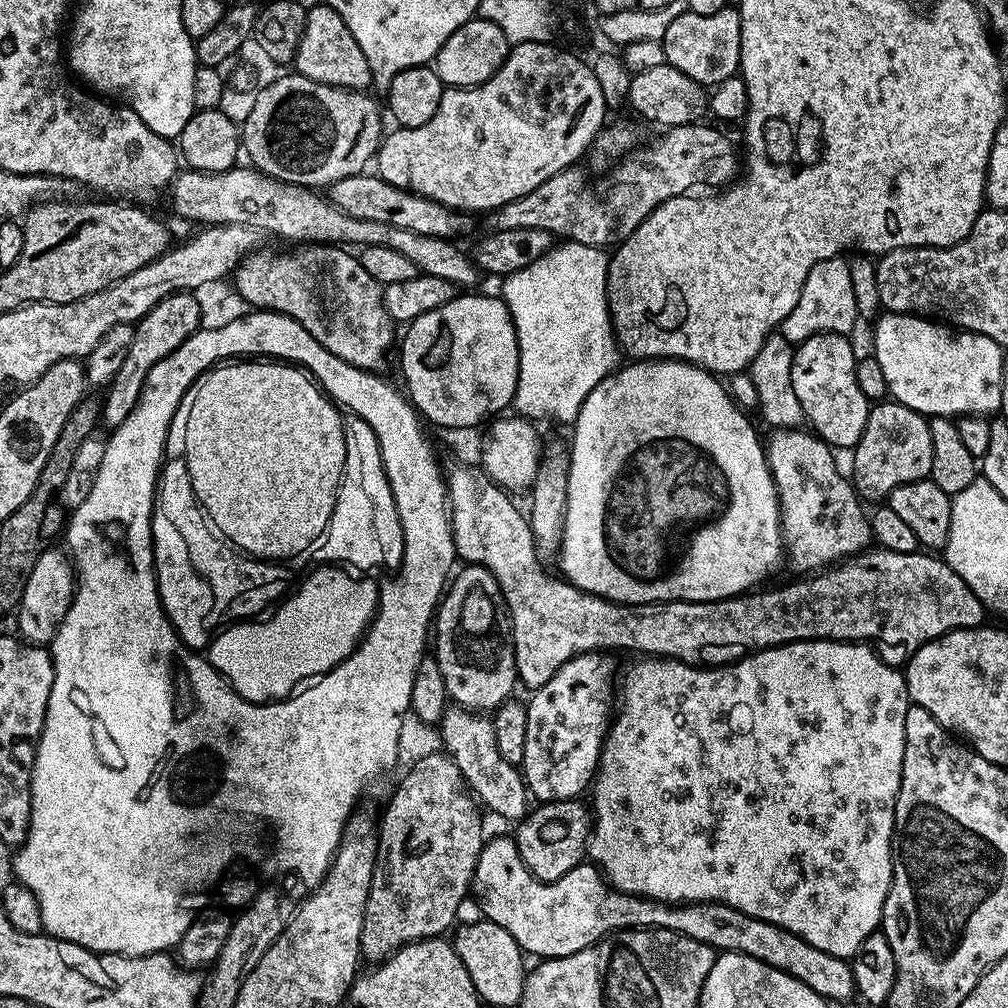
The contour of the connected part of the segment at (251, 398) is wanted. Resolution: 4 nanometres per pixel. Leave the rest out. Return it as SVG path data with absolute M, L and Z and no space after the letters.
M228 362L223 366L213 366L203 372L192 383L188 397L187 439L184 441L183 458L188 467L188 477L194 490L196 503L200 505L209 525L213 529L224 524L224 536L232 536L232 532L240 532L240 540L228 543L236 551L244 553L248 544L244 544L244 536L248 536L248 528L252 528L252 557L260 562L284 562L300 556L311 544L319 545L328 530L328 523L336 505L336 495L340 489L340 480L344 476L346 462L346 434L344 433L345 417L340 416L341 409L322 391L319 384L307 371L288 362Z

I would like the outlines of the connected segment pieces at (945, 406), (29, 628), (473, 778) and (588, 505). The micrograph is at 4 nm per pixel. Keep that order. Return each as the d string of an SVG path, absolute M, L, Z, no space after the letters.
M885 311L883 315L875 321L876 333L872 336L872 344L876 347L876 361L886 374L891 399L897 404L910 406L910 410L922 413L925 418L959 418L973 414L988 418L999 413L1002 402L1002 370L1006 366L1006 360L1005 349L998 342L994 342L994 338L977 332L957 330L947 323L906 312Z
M53 546L45 550L34 562L34 570L30 570L30 578L26 578L26 586L22 590L22 598L15 613L16 624L20 627L19 639L41 646L51 645L61 622L72 605L72 597L76 595L78 583L77 573L67 551Z
M450 706L445 709L438 729L445 751L458 766L466 785L479 803L486 810L488 808L512 820L511 822L523 819L530 808L530 793L524 782L523 773L502 758L491 719L483 713L472 713L459 706Z
M636 360L628 362L623 366L617 367L606 378L602 378L602 382L598 382L598 386L594 386L594 390L590 390L590 394L586 398L586 402L582 402L580 413L576 416L576 423L571 429L572 440L570 439L570 451L572 453L572 461L570 462L570 482L568 483L568 509L564 515L564 536L560 539L560 551L558 559L560 559L560 568L563 579L567 580L573 588L580 588L583 592L588 592L591 596L604 596L607 600L617 600L620 604L661 604L664 600L689 600L690 602L710 602L711 600L729 600L731 596L738 596L747 593L749 590L755 589L759 580L764 580L768 576L768 572L775 570L779 564L782 564L782 557L785 555L784 537L780 530L780 499L776 493L774 486L774 478L768 469L768 457L766 455L765 445L762 443L762 436L756 433L756 428L747 420L745 409L741 408L735 400L732 399L729 389L719 384L717 377L706 369L700 368L696 364L690 364L686 360Z

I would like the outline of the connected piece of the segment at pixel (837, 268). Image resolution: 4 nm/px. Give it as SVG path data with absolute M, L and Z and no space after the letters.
M839 256L834 259L820 260L815 264L810 274L806 276L806 283L802 288L802 294L799 295L798 305L794 306L794 310L783 321L780 327L781 333L773 333L763 344L762 350L755 356L752 365L749 365L748 373L754 382L754 386L758 389L759 410L763 418L771 425L772 428L794 428L799 427L804 421L804 411L801 403L798 402L798 394L794 391L793 386L793 358L795 349L793 344L799 344L808 340L818 333L838 333L840 335L849 335L852 333L858 312L860 316L860 306L858 310L858 300L856 298L856 290L854 288L854 278L850 270L849 264L844 260L845 257Z

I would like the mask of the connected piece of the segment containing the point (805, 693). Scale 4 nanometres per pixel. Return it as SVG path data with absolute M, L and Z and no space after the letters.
M800 640L796 644L783 644L777 648L753 652L751 656L743 656L740 660L735 660L733 664L725 664L723 668L684 664L681 660L671 658L636 658L633 660L636 661L624 672L624 681L621 684L619 681L618 707L615 709L608 734L604 738L604 749L600 751L600 766L596 770L594 783L590 788L590 797L592 796L590 811L594 819L592 835L588 837L587 859L604 873L604 879L615 891L630 896L645 896L647 900L658 900L661 904L707 904L709 902L725 904L734 910L742 910L742 914L750 914L754 918L790 930L790 934L798 934L798 938L810 942L810 946L818 946L818 950L826 950L826 954L851 958L858 950L858 946L862 946L862 942L866 942L869 934L881 927L884 919L884 903L892 885L894 810L902 782L906 710L910 707L908 681L905 673L899 667L886 663L869 645L863 642L841 642L839 640Z

